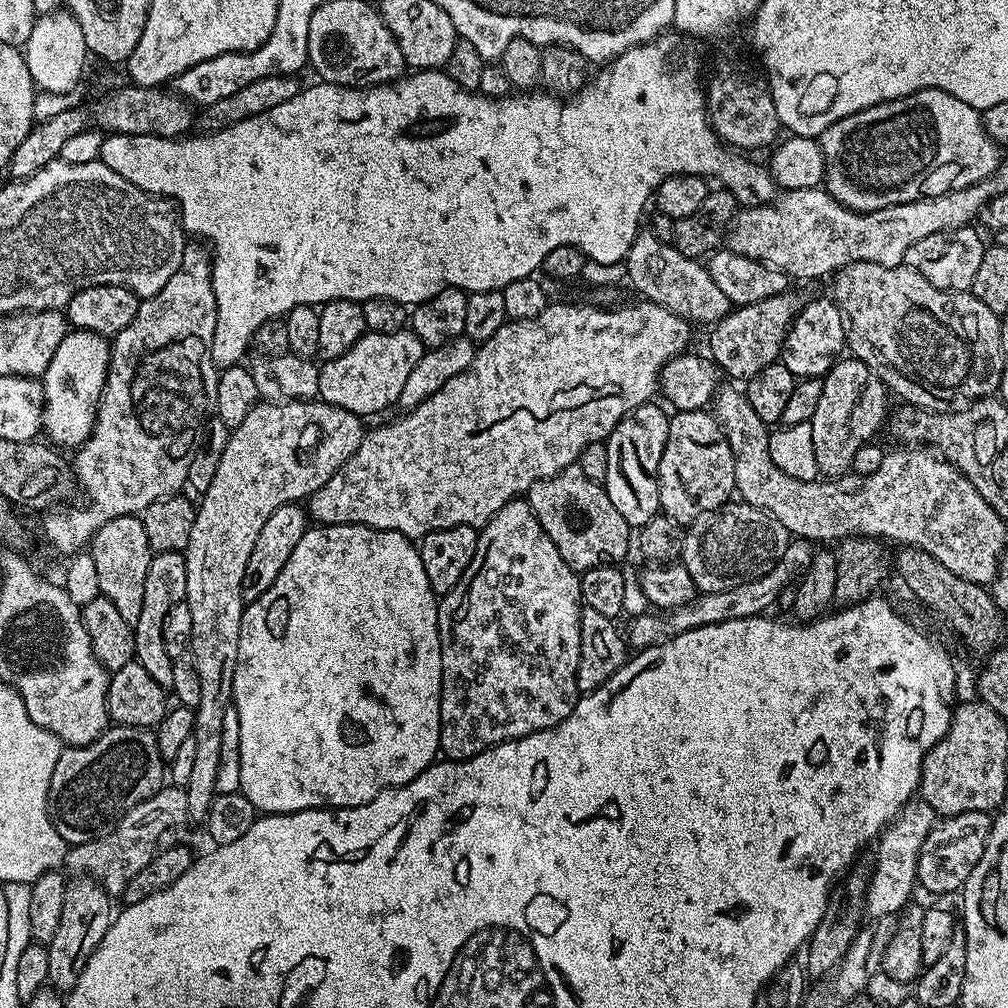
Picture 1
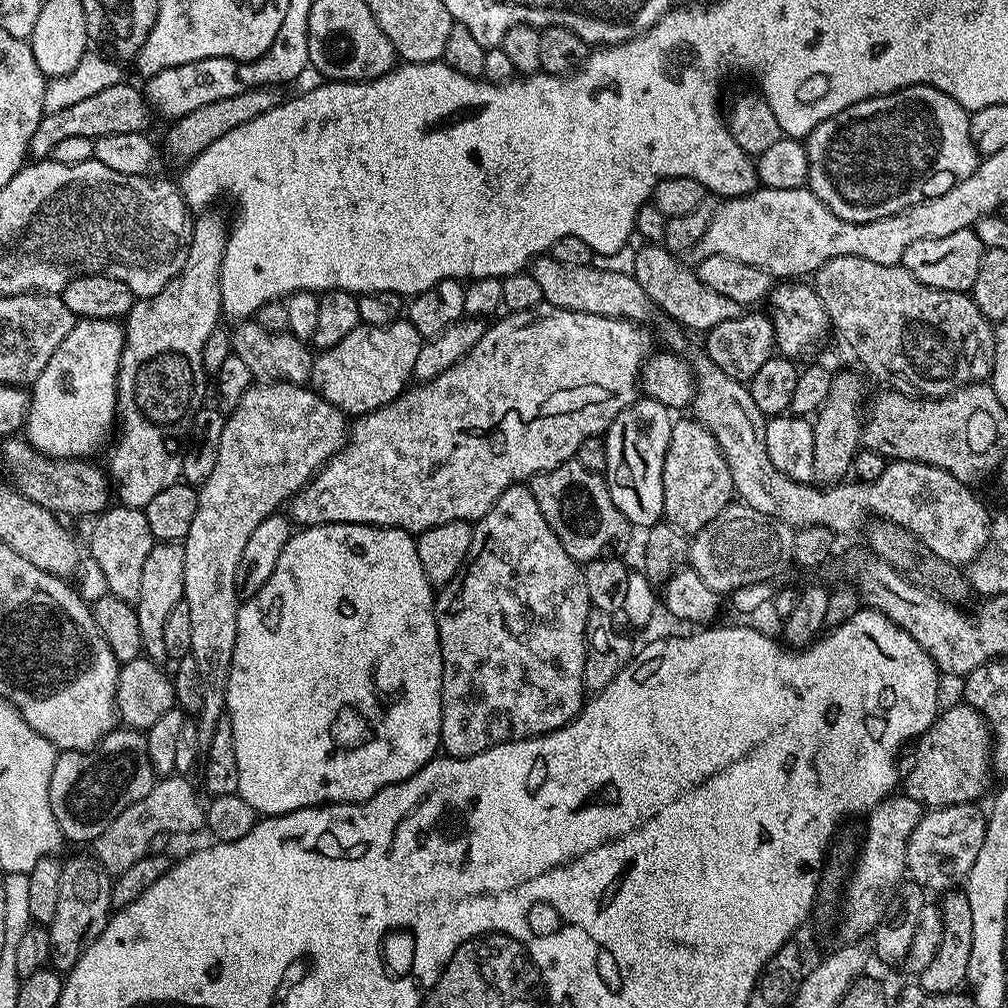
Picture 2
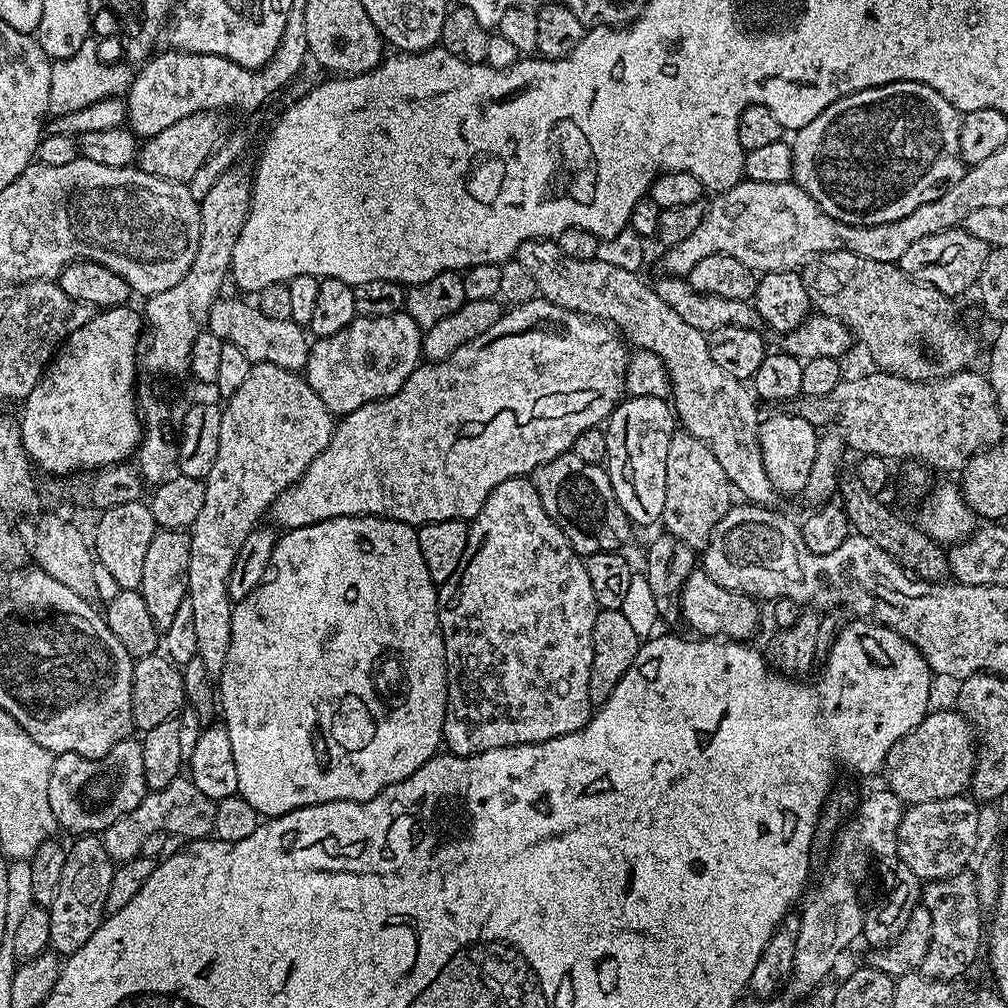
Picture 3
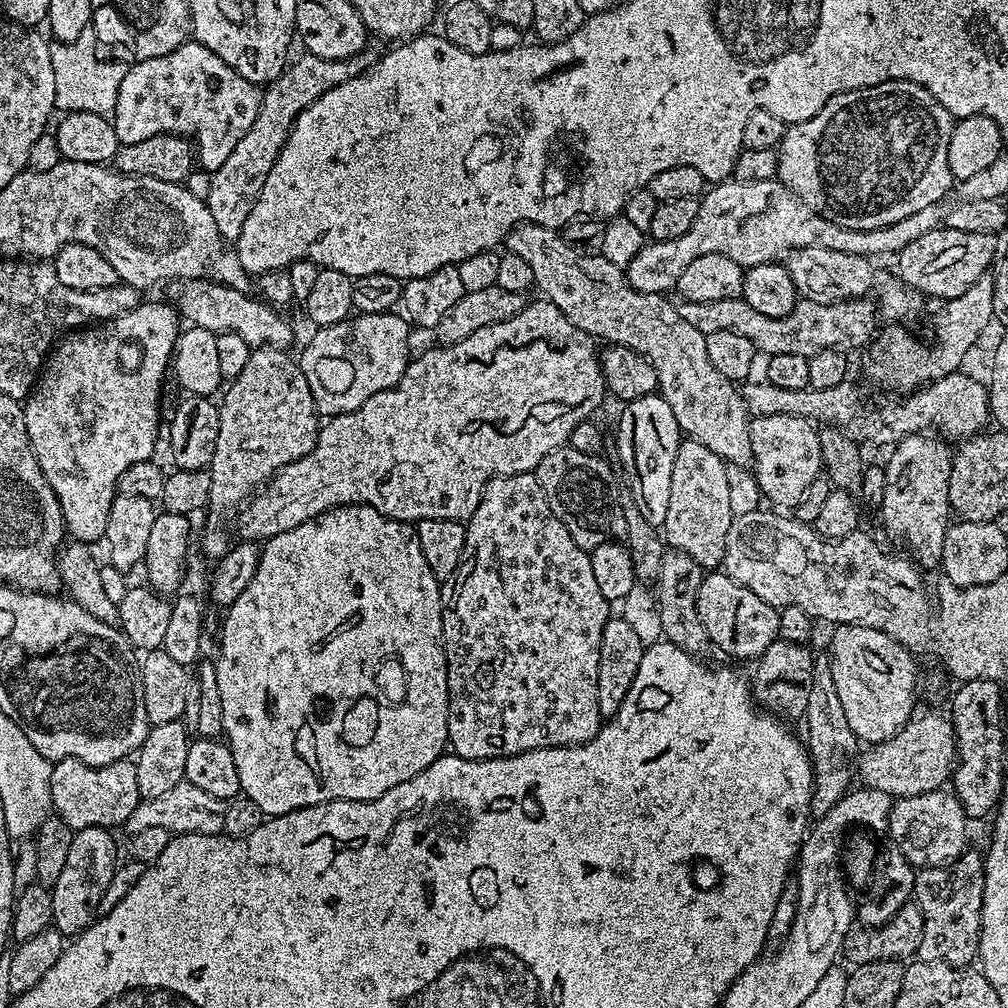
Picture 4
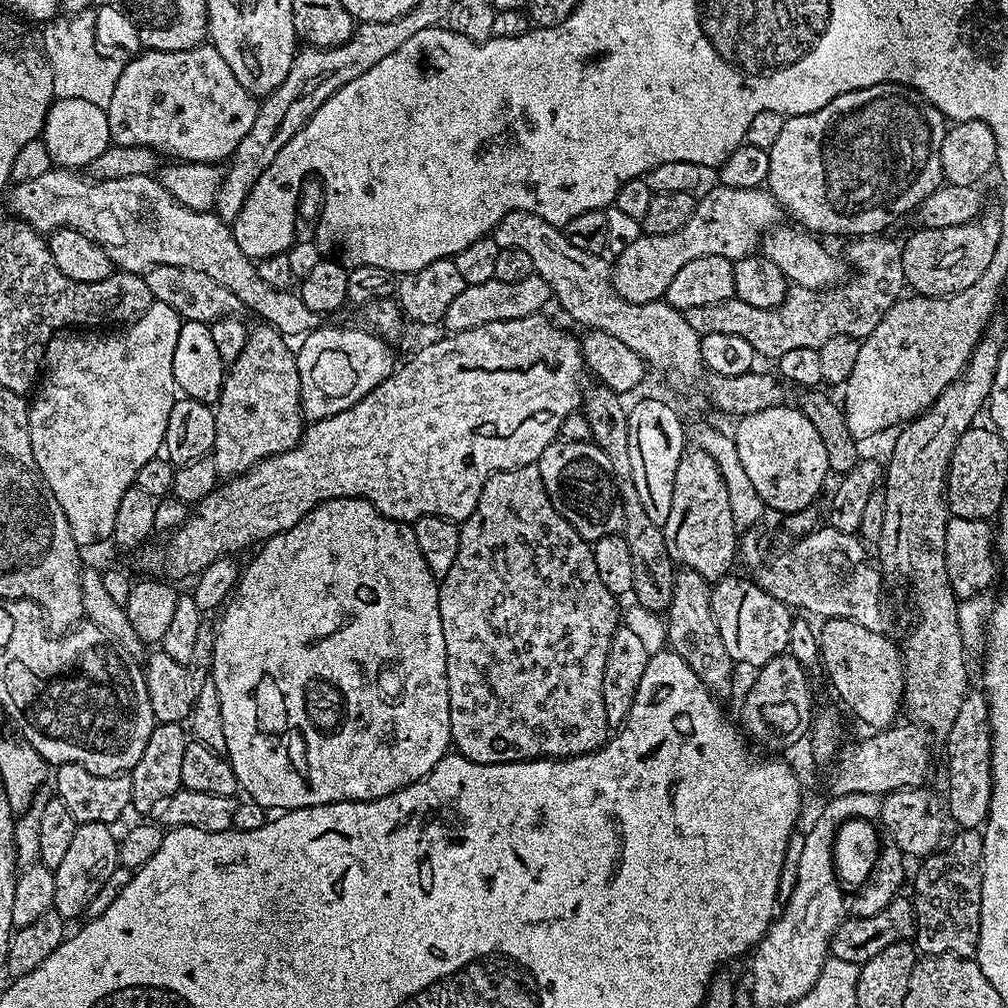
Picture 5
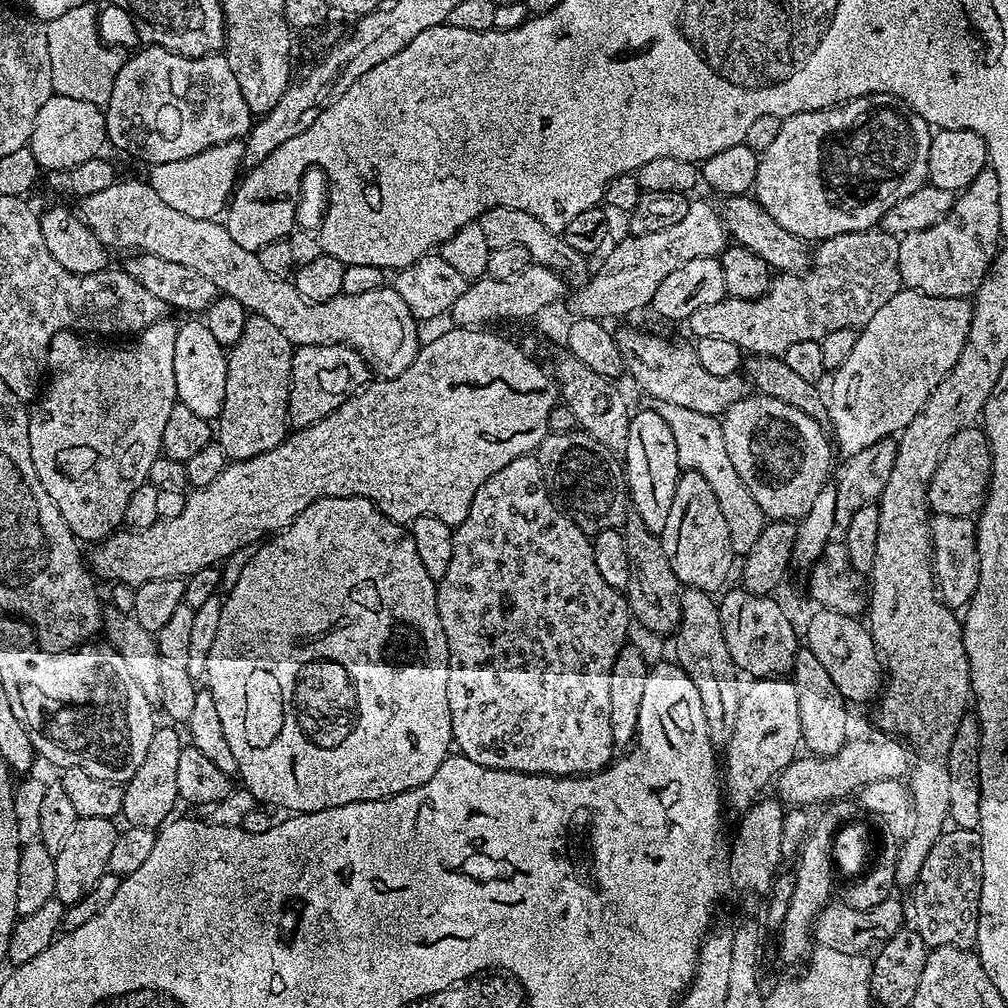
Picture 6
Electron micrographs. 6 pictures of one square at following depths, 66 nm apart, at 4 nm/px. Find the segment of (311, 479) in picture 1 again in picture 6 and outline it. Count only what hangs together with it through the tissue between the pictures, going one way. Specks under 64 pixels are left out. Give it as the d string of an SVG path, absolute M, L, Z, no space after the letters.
M249 315L242 338L227 349L226 398L218 417L218 442L229 461L245 460L274 450L290 432L288 395L292 389L294 345L270 318Z

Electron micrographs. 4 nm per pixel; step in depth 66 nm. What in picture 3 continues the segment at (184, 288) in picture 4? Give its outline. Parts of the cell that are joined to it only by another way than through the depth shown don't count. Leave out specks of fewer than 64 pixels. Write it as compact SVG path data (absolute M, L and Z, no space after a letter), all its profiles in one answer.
M218 298L210 306L206 328L215 339L238 346L242 354L253 364L273 364L282 366L291 372L307 369L310 336L301 325L291 320L266 318L262 310L255 303L244 300L224 300Z

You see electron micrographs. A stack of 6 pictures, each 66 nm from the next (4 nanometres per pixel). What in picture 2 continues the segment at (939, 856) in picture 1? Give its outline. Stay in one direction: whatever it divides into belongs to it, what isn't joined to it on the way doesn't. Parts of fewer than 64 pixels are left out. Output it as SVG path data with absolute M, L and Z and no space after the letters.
M959 804L925 811L904 844L905 869L913 883L925 891L942 894L967 879L985 838L987 815L979 808L976 804Z

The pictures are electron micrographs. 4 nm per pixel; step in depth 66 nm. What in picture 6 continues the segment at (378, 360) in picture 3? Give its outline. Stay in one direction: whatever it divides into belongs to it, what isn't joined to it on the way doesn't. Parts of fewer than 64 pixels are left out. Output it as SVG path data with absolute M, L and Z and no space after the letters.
M315 344L305 348L297 347L292 354L292 389L288 395L288 418L293 429L299 430L326 418L349 396L360 391L370 380L370 367L363 354L350 344Z

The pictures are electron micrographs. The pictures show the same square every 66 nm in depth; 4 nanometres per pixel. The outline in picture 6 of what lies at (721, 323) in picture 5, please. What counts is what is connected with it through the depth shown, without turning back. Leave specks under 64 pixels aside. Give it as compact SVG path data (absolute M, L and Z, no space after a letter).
M883 230L847 232L819 241L810 266L799 272L782 272L773 279L768 293L753 300L728 296L702 310L694 310L686 328L696 338L726 338L745 353L780 356L794 342L824 340L834 330L867 324L902 287L898 250L900 241Z

